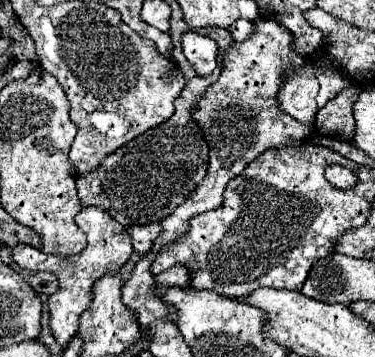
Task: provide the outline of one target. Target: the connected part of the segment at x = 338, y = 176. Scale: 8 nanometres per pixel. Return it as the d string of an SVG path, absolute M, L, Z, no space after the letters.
M341 165L327 167L325 177L327 177L327 181L331 181L339 189L349 189L349 187L353 187L357 183L357 177L347 167L341 167Z

